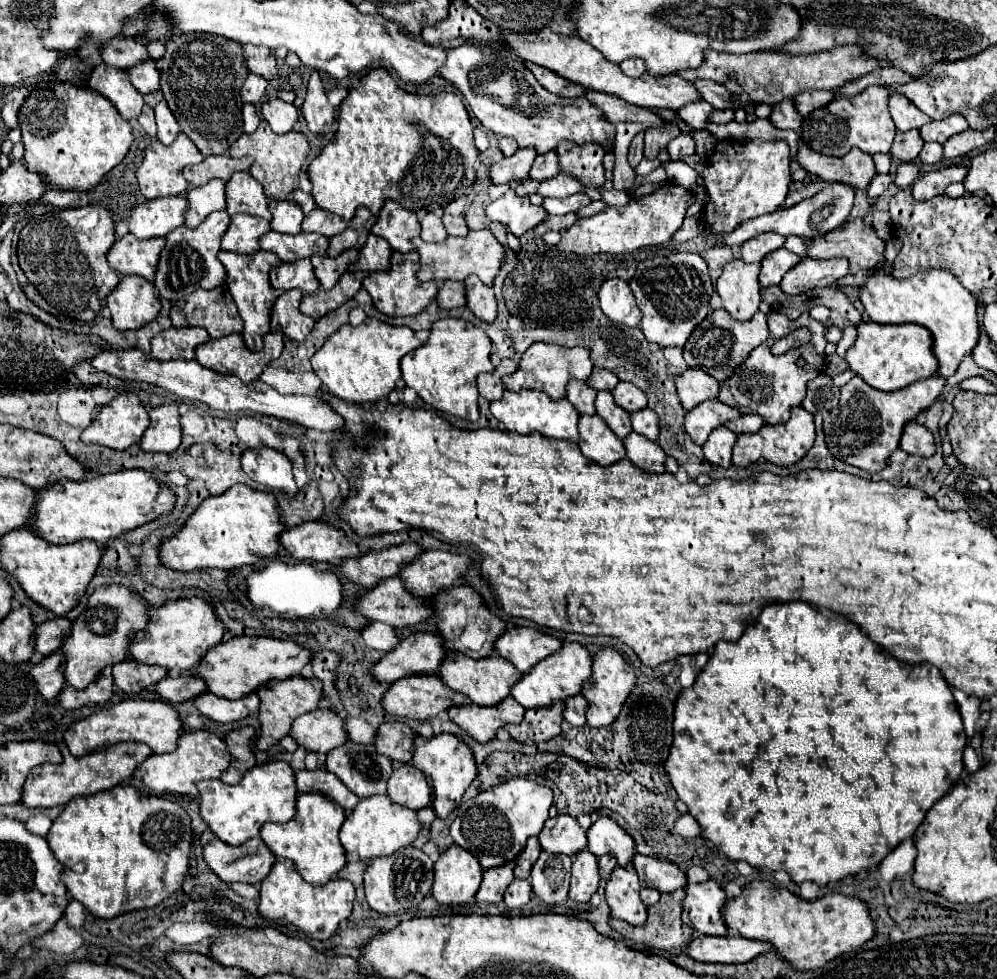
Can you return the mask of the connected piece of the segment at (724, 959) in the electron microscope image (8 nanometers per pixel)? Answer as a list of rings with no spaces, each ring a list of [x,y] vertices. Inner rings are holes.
[[[696,935],[686,947],[686,953],[700,963],[748,963],[760,953],[772,947],[762,941],[750,941],[738,935],[726,937],[704,937]]]

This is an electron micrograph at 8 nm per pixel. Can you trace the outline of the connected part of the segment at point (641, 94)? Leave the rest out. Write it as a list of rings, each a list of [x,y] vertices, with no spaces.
[[[544,27],[540,31],[532,31],[532,35],[512,35],[512,31],[500,31],[500,37],[502,37],[502,43],[488,43],[490,49],[494,49],[498,55],[514,55],[522,61],[530,61],[534,65],[546,67],[546,69],[554,71],[556,75],[560,75],[572,83],[580,83],[592,91],[618,95],[620,99],[624,99],[630,105],[638,105],[638,107],[646,107],[646,109],[654,107],[654,109],[678,111],[690,103],[702,101],[694,83],[682,79],[680,75],[652,77],[652,75],[644,73],[638,79],[626,77],[618,65],[606,61],[600,51],[596,51],[590,43],[582,41],[580,37],[558,35],[558,33],[550,31],[548,27]]]

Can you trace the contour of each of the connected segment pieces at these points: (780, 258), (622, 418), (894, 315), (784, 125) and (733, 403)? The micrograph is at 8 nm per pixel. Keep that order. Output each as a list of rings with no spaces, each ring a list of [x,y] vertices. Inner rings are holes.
[[[778,249],[774,253],[770,253],[768,257],[762,259],[762,267],[760,267],[760,275],[758,275],[758,281],[760,281],[760,287],[772,287],[772,285],[778,285],[780,279],[784,277],[784,273],[788,269],[792,269],[796,263],[800,261],[798,255],[790,253],[788,249]]]
[[[598,391],[596,413],[606,421],[606,425],[616,433],[618,439],[624,439],[632,431],[630,413],[614,403],[610,391]]]
[[[942,269],[924,271],[908,279],[894,279],[890,275],[872,275],[862,287],[860,301],[874,323],[916,323],[930,331],[932,353],[938,361],[938,375],[950,377],[956,373],[960,361],[970,355],[980,337],[978,303],[954,275]]]
[[[784,99],[778,105],[774,105],[768,119],[770,119],[770,123],[774,127],[778,127],[778,129],[792,129],[792,131],[800,129],[800,123],[802,123],[802,117],[796,113],[792,99]]]
[[[774,311],[768,315],[768,327],[770,327],[770,337],[750,353],[750,357],[742,363],[742,367],[736,369],[736,373],[728,381],[720,383],[718,399],[730,407],[736,407],[742,415],[756,413],[766,423],[780,425],[790,419],[790,409],[798,407],[804,401],[806,383],[824,371],[826,339],[824,339],[824,325],[820,321],[810,319],[808,313],[804,313],[796,321],[792,321],[786,315]],[[802,327],[806,327],[812,333],[812,339],[808,343],[804,343],[800,349],[792,349],[782,355],[772,355],[772,345],[780,337],[788,335],[790,331],[802,329]],[[800,359],[804,359],[806,365],[798,365]]]

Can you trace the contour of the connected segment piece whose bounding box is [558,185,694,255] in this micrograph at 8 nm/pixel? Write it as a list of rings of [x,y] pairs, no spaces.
[[[676,185],[660,187],[658,191],[646,197],[630,199],[626,207],[608,207],[606,211],[594,217],[578,219],[570,229],[562,233],[558,249],[576,255],[594,255],[594,253],[622,255],[622,253],[632,253],[640,247],[668,243],[672,235],[682,227],[684,213],[690,205],[690,199],[694,203],[694,195],[690,195],[690,191],[684,187],[676,187]]]

